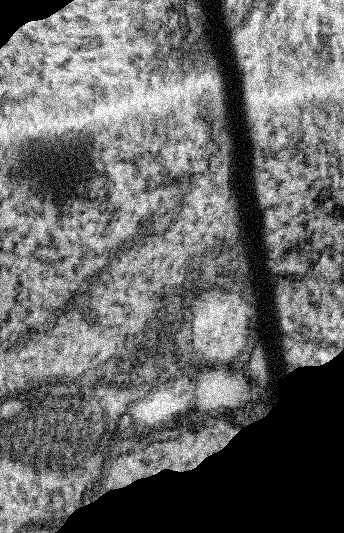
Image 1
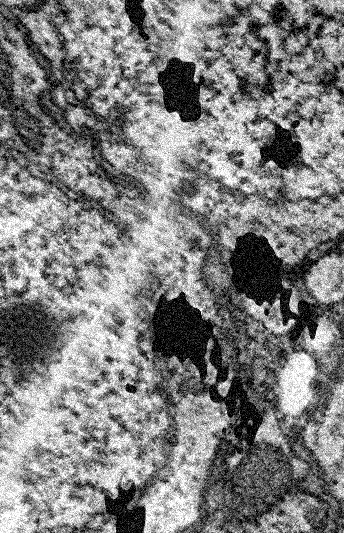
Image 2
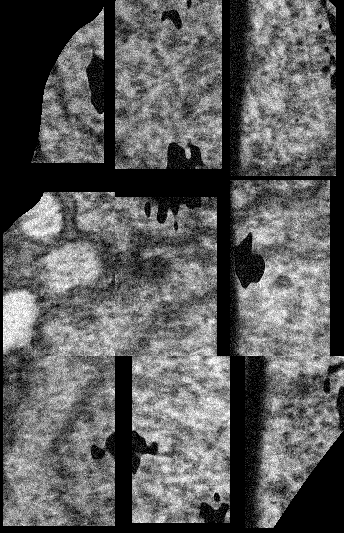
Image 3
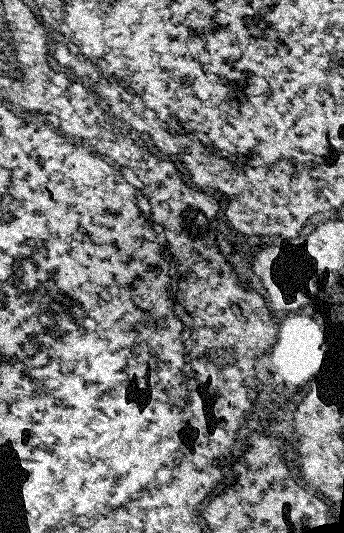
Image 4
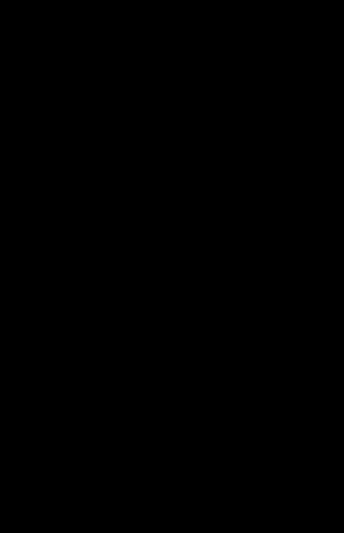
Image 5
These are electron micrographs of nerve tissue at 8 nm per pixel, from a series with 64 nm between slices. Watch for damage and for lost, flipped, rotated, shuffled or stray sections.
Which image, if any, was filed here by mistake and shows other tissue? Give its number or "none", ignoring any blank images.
none

